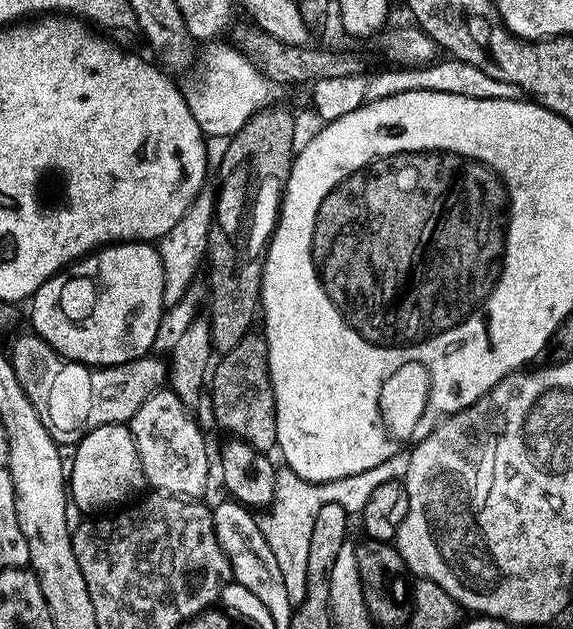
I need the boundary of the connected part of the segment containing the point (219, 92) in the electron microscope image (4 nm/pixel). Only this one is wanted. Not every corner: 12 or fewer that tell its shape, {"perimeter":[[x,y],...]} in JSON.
{"perimeter":[[210,40],[182,95],[203,134],[226,140],[275,101],[237,45]]}

